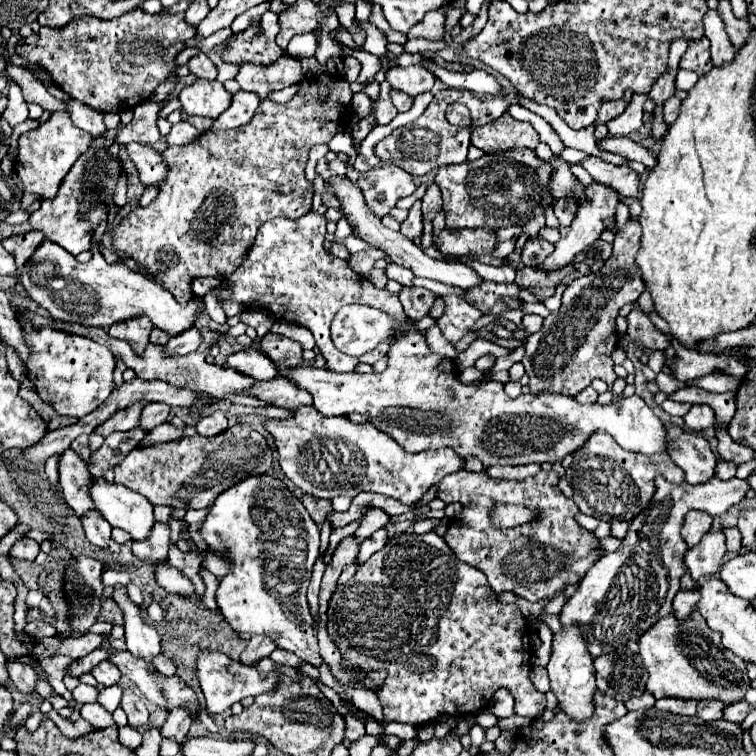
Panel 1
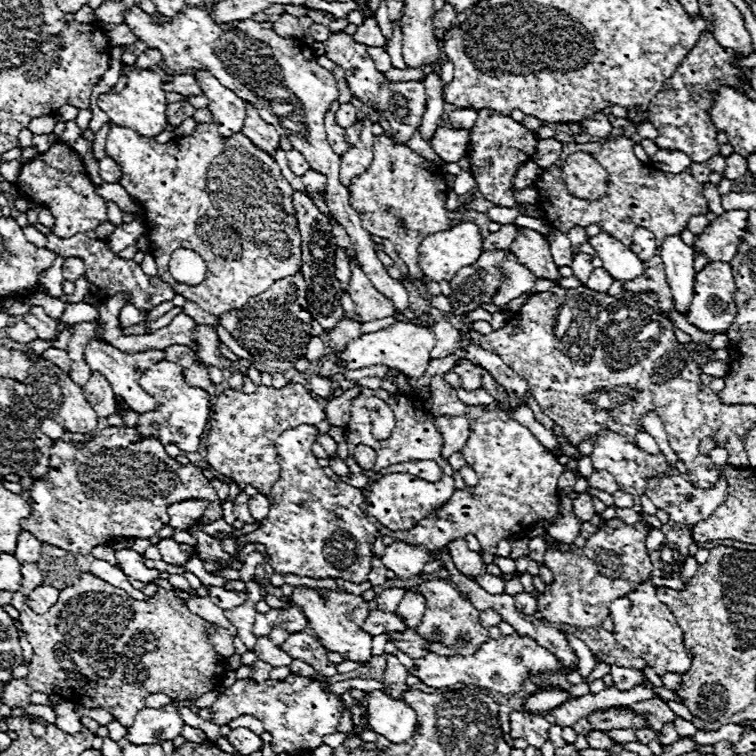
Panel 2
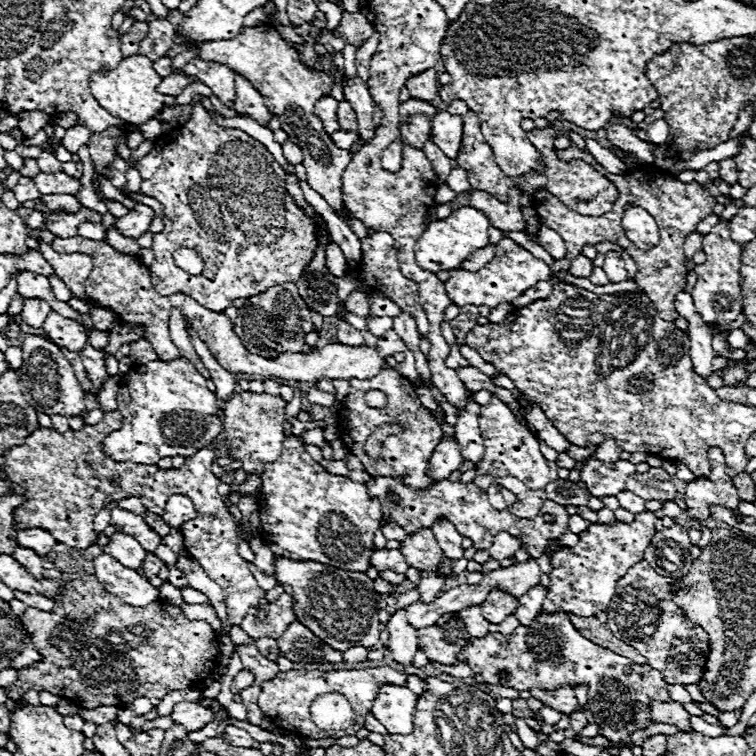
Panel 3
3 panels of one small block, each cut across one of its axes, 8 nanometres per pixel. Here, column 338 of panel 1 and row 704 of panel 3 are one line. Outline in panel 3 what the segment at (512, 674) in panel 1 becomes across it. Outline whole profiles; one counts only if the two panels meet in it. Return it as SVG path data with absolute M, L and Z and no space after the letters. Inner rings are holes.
M552 612L552 614L540 614L536 616L536 620L532 620L530 626L518 626L514 630L514 634L510 634L508 638L502 634L488 634L480 640L474 640L468 648L464 648L458 654L460 660L466 660L466 664L476 672L482 674L486 682L490 684L504 684L516 690L528 690L532 686L538 688L560 688L560 686L582 686L588 684L588 702L586 708L592 712L594 720L600 728L600 734L604 738L608 738L614 744L630 744L630 734L636 730L644 730L652 724L652 716L650 716L650 704L652 700L672 700L668 690L666 690L666 682L662 680L660 672L656 672L654 668L650 668L648 664L636 664L608 648L602 648L594 642L590 642L588 638L584 638L568 620L568 612ZM506 670L508 672L508 680L498 678L498 672Z

